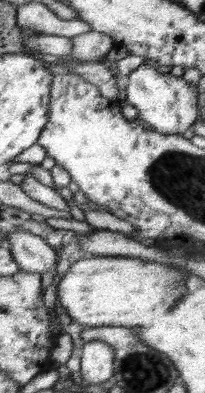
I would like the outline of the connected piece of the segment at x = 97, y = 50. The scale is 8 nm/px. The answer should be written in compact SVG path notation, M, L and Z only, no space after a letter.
M95 30L72 37L71 40L73 40L73 49L69 56L85 62L105 59L107 53L116 45L111 36Z

